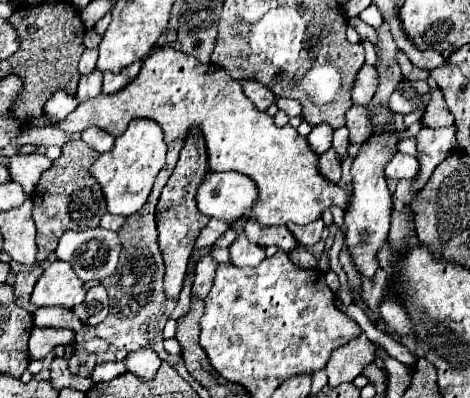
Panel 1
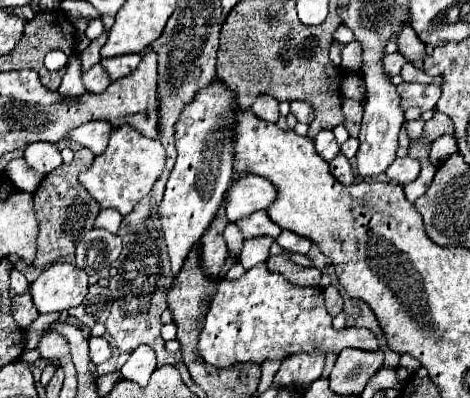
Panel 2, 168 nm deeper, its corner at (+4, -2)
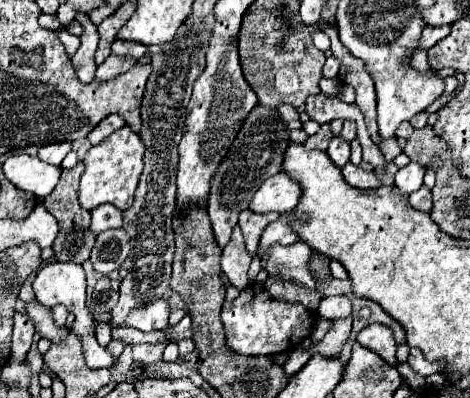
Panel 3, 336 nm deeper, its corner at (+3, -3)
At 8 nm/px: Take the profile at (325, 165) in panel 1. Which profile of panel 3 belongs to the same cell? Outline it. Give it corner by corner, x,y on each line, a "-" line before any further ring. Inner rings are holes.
347,163
341,171
343,171
345,181
351,187
357,187
357,189
377,189
381,185
381,181
377,179
377,175
373,171
363,171
361,167
357,167
353,163

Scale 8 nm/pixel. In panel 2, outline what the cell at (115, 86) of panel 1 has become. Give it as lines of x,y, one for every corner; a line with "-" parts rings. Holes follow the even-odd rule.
126,54
122,58
106,58
106,62
100,62
100,64
108,72
110,80
118,80
122,76
128,76
140,64
140,56

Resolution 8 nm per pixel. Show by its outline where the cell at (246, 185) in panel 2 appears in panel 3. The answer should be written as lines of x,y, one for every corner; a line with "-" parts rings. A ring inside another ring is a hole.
281,171
259,187
249,209
259,213
269,213
269,211
285,213
285,211
293,211
299,199
301,199
301,185
293,177

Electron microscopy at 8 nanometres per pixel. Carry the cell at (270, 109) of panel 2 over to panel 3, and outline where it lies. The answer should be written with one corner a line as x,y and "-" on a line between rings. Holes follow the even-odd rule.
279,105
277,107
279,117
283,119
283,123
287,123
289,129
301,129
303,123
299,121
299,111
293,105

